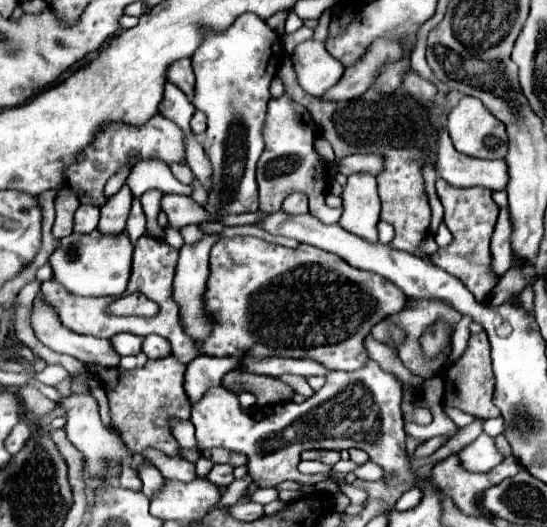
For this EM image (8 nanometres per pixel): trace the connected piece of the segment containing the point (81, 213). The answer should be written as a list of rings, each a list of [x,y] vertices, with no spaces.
[[[82,204],[76,210],[73,220],[73,231],[80,234],[88,234],[98,226],[98,218],[100,218],[100,210],[92,208],[90,204]]]

